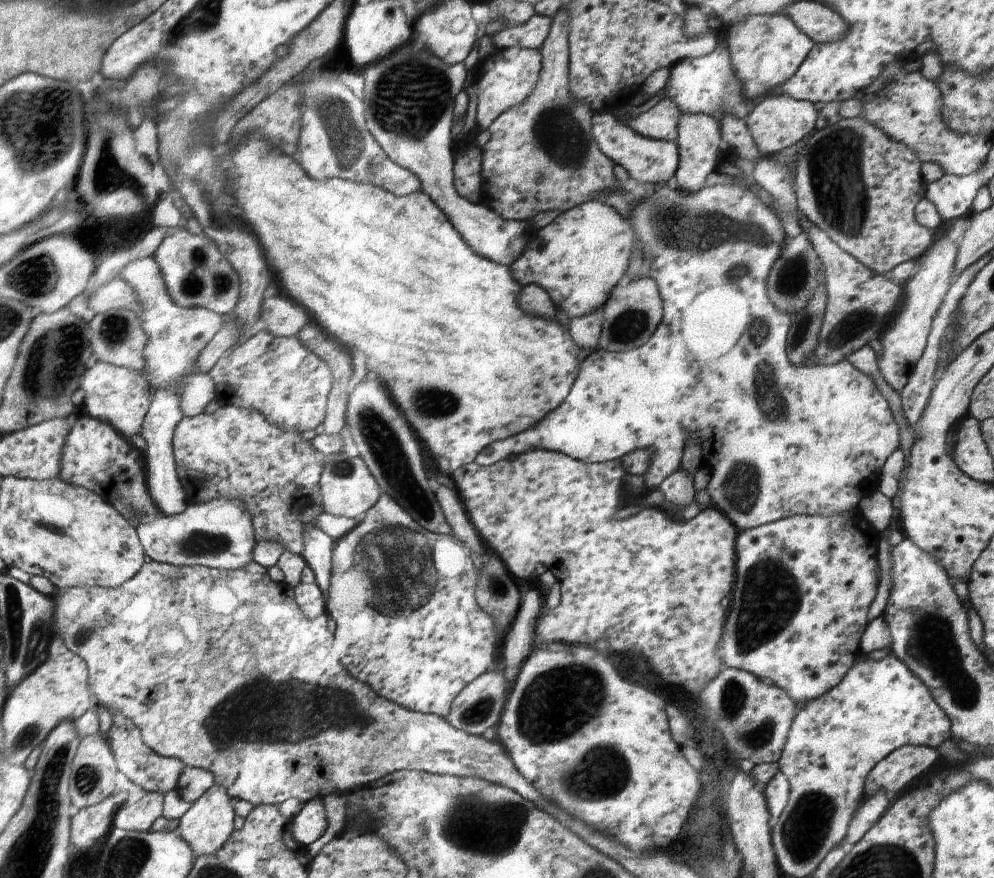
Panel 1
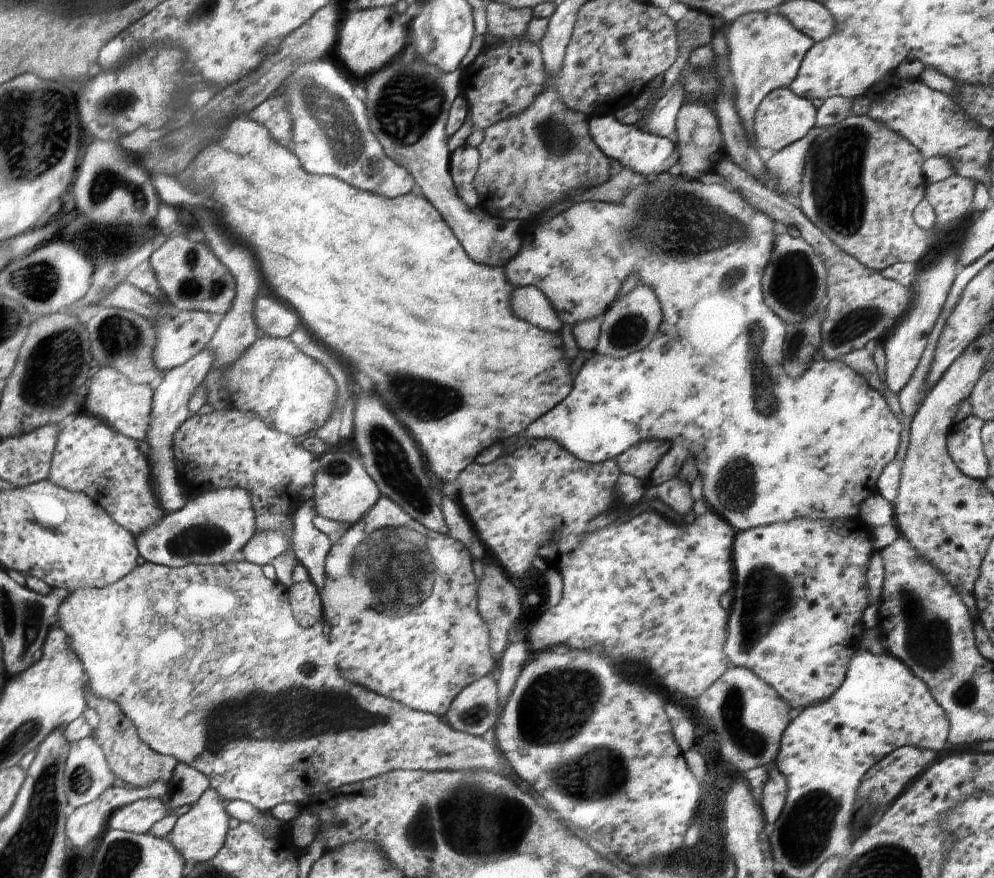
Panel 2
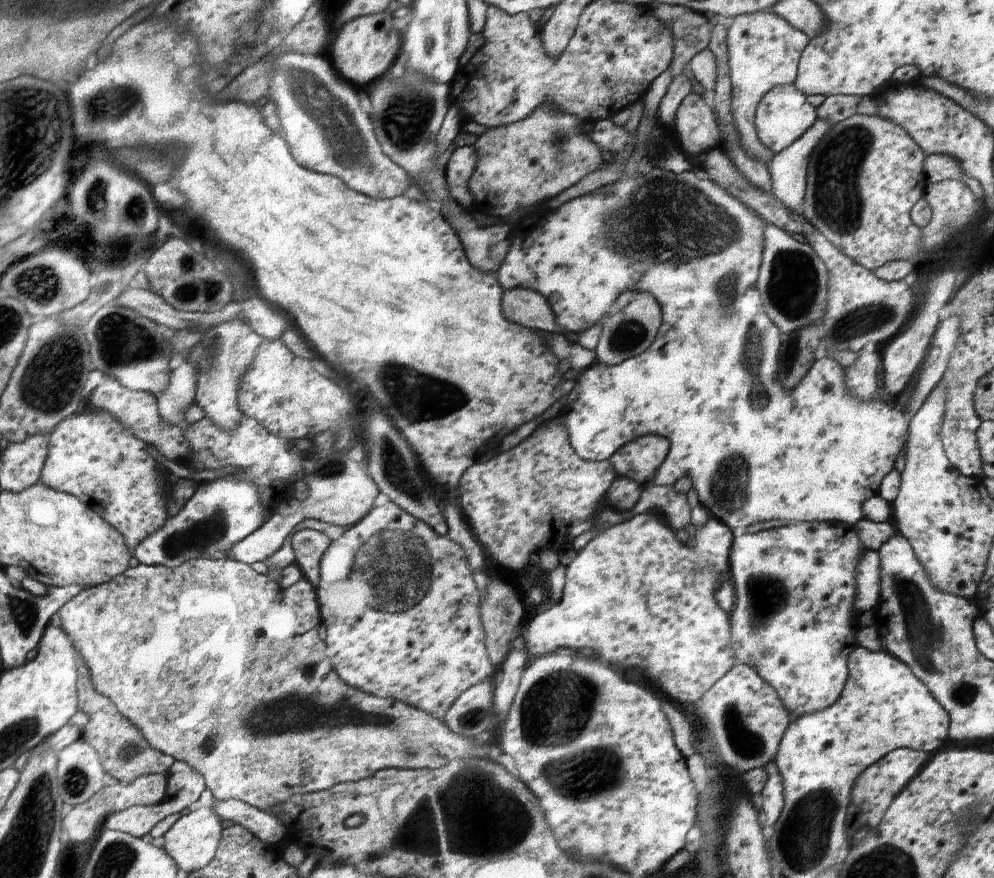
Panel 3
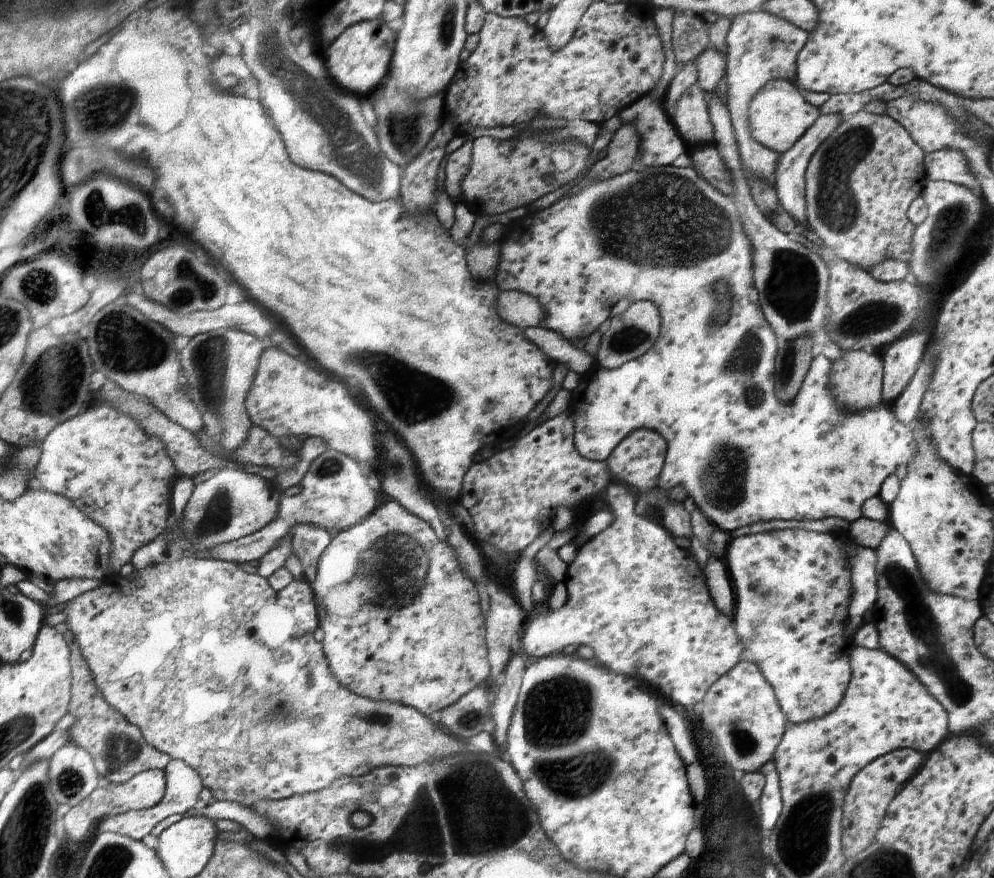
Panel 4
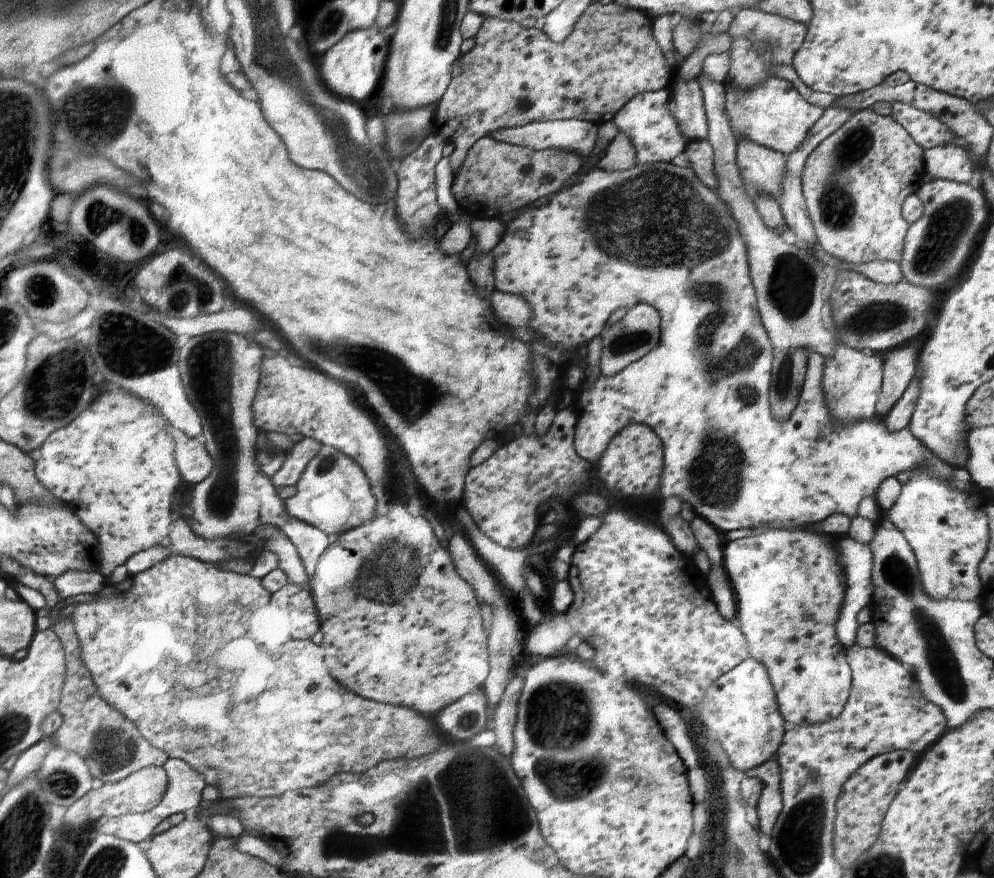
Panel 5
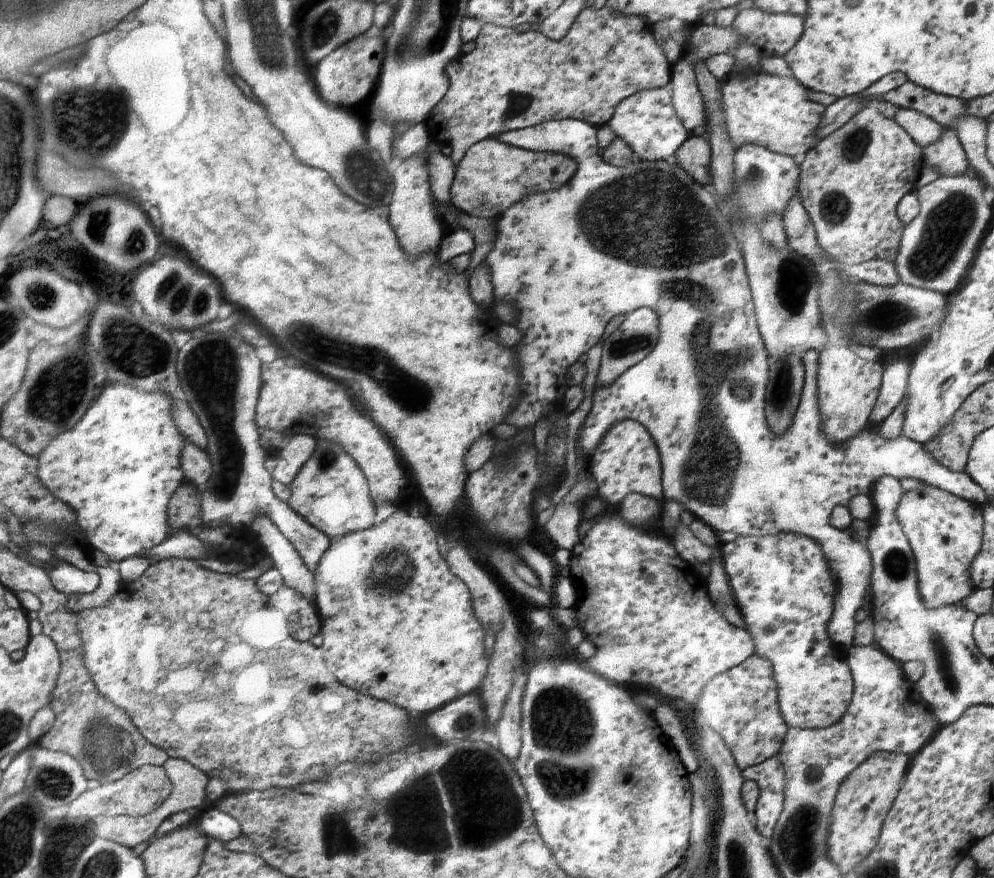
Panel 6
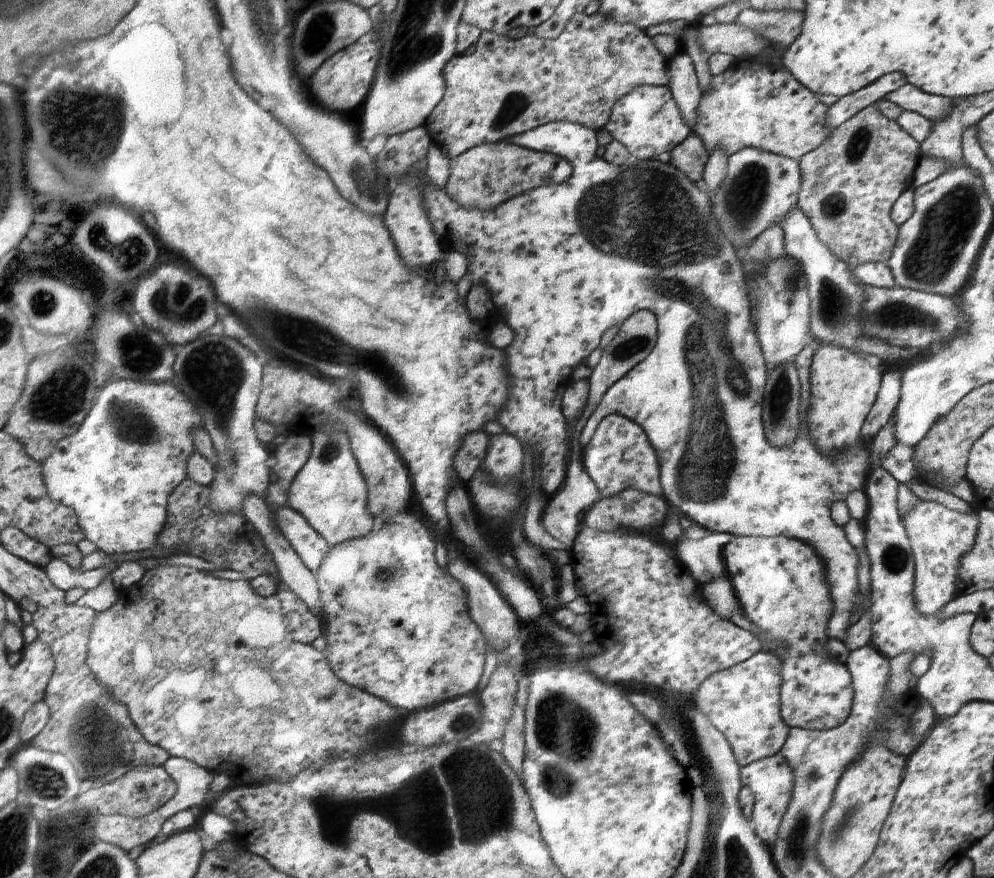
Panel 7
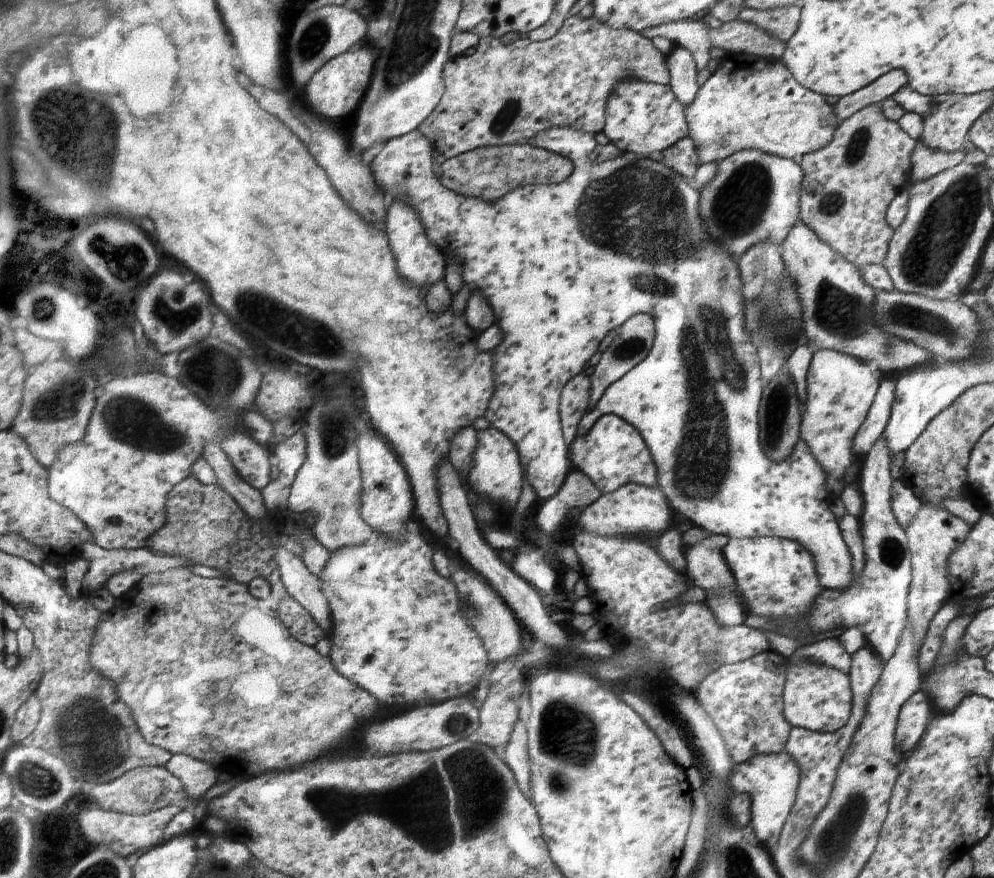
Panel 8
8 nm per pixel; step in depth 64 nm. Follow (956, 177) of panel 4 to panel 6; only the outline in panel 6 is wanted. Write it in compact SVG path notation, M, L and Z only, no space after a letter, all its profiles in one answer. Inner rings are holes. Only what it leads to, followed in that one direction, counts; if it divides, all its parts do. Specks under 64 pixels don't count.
M945 128L940 140L924 148L924 163L928 168L938 168L942 176L969 174L964 147L952 128Z

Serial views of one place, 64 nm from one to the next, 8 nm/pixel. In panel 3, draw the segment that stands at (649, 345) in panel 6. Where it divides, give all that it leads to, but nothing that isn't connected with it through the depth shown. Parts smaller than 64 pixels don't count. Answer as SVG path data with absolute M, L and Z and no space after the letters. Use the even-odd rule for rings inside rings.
M636 292L634 300L628 302L620 312L612 314L608 321L604 321L601 328L601 336L595 354L597 361L610 365L616 365L630 359L636 354L641 354L652 346L653 341L657 339L661 331L664 314L661 312L661 306L657 304L654 296L649 293Z

